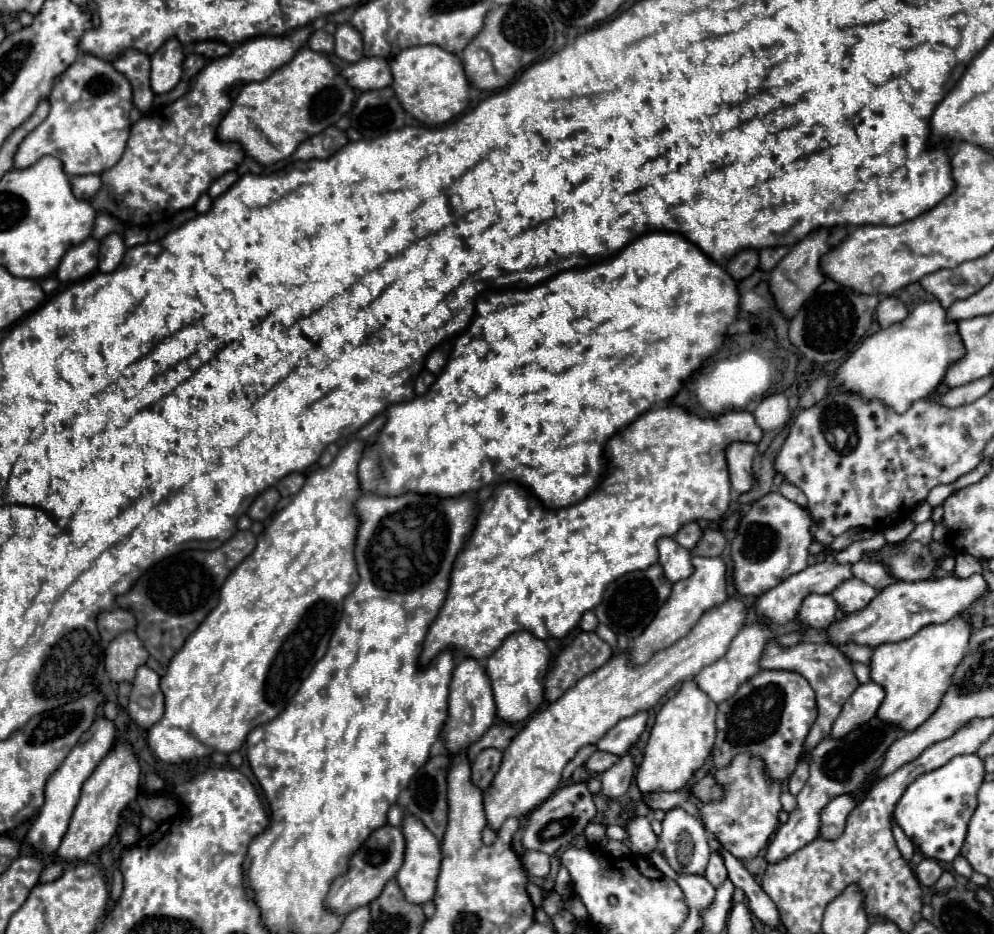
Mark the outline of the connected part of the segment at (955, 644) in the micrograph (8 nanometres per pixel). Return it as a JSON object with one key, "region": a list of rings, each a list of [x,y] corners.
{"region":[[[954,616],[944,624],[928,624],[920,628],[912,638],[892,644],[882,644],[874,648],[872,656],[872,680],[884,686],[886,698],[878,708],[878,716],[900,724],[904,730],[912,732],[924,724],[940,706],[946,690],[952,684],[952,674],[956,666],[968,652],[970,622],[964,616]]]}

